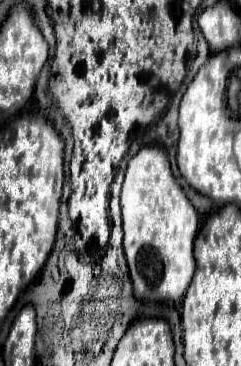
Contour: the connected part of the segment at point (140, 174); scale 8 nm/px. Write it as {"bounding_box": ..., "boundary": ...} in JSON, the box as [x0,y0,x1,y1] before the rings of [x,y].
{"bounding_box":[121,147,199,303],"boundary":[[[143,147],[129,161],[121,189],[121,217],[123,253],[135,297],[143,303],[177,303],[185,295],[195,271],[193,241],[199,229],[199,215],[175,181],[163,147]]]}

